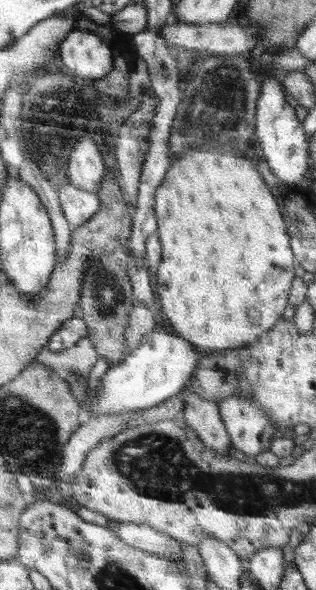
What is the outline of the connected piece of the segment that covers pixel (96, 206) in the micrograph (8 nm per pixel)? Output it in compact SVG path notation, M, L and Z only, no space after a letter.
M70 183L57 189L59 202L72 228L86 223L101 208L101 199L95 193L78 189Z

